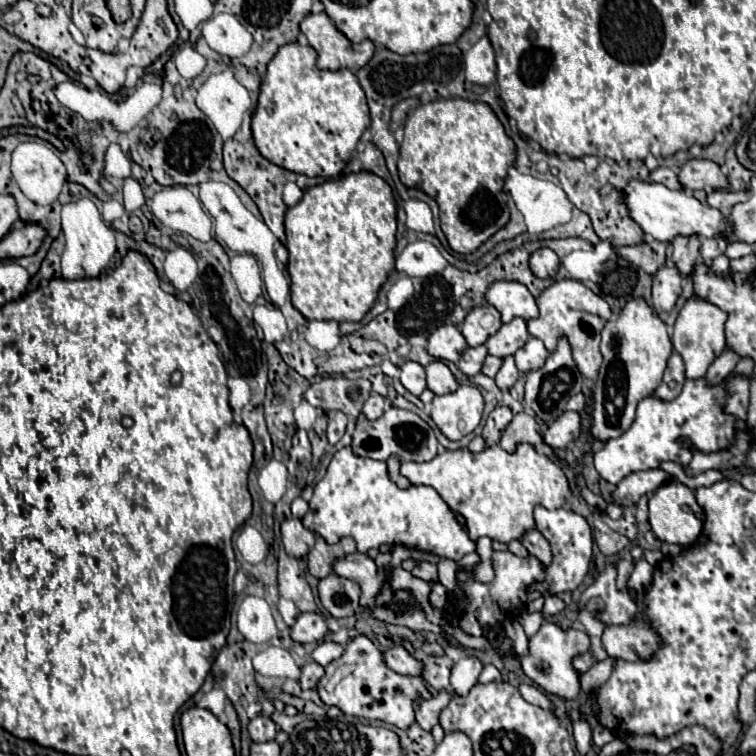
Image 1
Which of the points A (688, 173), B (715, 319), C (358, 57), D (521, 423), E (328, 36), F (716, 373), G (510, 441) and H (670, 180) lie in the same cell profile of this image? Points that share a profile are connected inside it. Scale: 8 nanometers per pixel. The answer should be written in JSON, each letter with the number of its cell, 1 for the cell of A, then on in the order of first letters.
{"A":1,"B":2,"C":3,"D":4,"E":3,"F":5,"G":4,"H":6}

